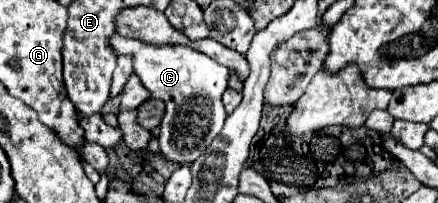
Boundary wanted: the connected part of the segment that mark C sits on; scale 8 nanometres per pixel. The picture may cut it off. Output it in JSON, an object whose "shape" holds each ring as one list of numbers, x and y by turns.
{"shape":[[113,34,109,38,109,46,117,56,131,56,133,72,153,98,161,98,165,102,165,116,161,120,159,134,161,154,179,164,193,164,225,124,227,114,221,94,227,88,227,76,231,70,185,44,157,46]]}

